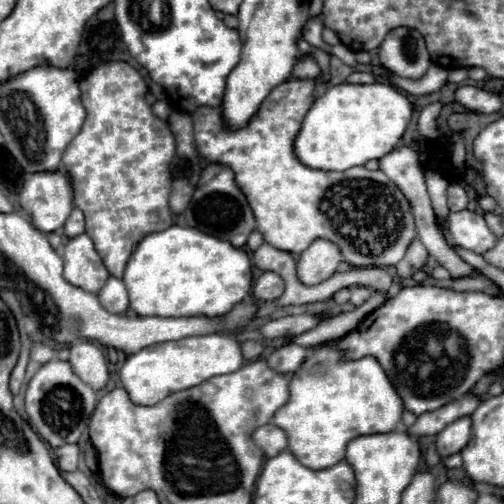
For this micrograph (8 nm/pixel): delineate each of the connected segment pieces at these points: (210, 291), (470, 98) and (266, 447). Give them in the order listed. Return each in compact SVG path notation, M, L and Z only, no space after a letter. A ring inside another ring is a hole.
M170 226L168 230L148 234L130 256L124 272L124 284L130 296L130 308L138 316L162 316L162 318L182 318L182 316L222 316L228 314L236 304L250 296L252 288L252 262L244 248L236 248L226 240L208 236L198 228L190 226Z
M460 86L454 92L456 102L460 102L462 106L466 106L468 110L476 110L476 112L498 112L502 106L502 96L490 94L486 90L480 90L476 86Z
M266 424L266 426L260 426L254 434L252 434L252 440L256 442L256 446L262 448L264 454L270 456L276 456L280 454L282 450L288 448L288 436L282 428L276 428L274 424Z

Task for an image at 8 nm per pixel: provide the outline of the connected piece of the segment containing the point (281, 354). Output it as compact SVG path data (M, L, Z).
M286 344L270 354L268 366L278 374L292 374L304 362L304 356L306 356L306 348L298 344Z

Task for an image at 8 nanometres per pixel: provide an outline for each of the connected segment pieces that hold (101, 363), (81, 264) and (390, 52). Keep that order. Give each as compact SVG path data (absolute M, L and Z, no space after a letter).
M84 340L84 342L70 346L70 364L72 368L76 368L76 374L96 392L100 392L108 384L110 362L104 356L102 348L96 346L94 342Z
M80 234L66 244L64 278L92 294L98 294L108 280L108 270L88 234Z
M394 28L388 32L378 56L384 68L402 78L422 78L432 64L422 34L410 28Z

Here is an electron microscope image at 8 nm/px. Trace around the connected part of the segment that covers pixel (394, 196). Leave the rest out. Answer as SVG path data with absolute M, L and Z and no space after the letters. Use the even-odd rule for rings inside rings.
M290 78L284 84L276 86L268 94L268 98L262 102L258 114L250 120L250 124L236 132L228 132L222 128L220 108L206 108L206 106L198 108L192 114L196 148L208 162L228 164L236 172L236 184L244 188L244 194L248 196L248 204L252 204L258 230L262 232L264 240L272 244L274 248L290 252L290 254L300 254L314 240L322 238L322 240L332 240L340 248L344 262L348 262L354 268L394 266L404 258L408 246L416 238L416 222L414 222L412 204L400 192L400 188L392 180L388 180L388 176L384 176L384 172L370 172L364 166L350 168L346 172L322 172L322 170L308 168L296 158L294 138L300 132L300 126L308 108L312 106L312 94L314 94L314 80ZM336 188L342 188L342 190L336 196L332 196Z

